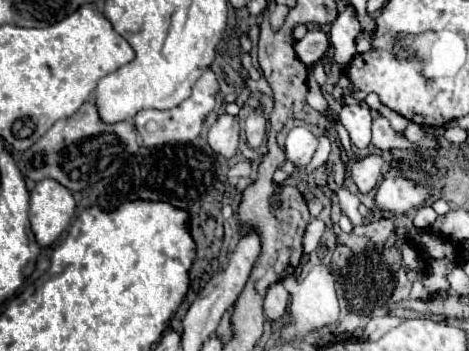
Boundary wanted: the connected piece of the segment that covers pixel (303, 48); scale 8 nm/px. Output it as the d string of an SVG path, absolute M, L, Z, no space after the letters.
M308 30L308 34L294 44L294 50L296 50L298 58L306 66L310 66L312 62L316 62L326 52L328 46L330 46L330 42L328 42L328 34L326 32L322 32L322 30Z

